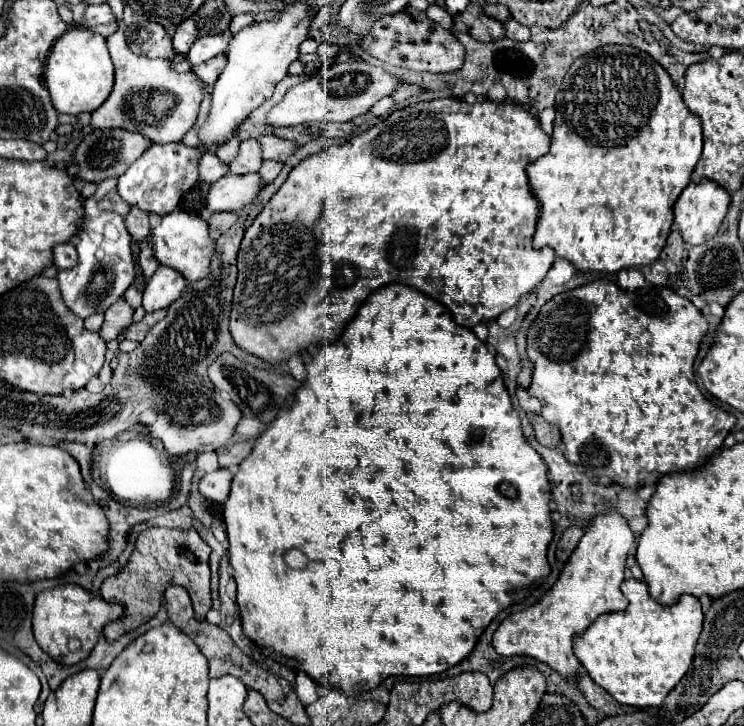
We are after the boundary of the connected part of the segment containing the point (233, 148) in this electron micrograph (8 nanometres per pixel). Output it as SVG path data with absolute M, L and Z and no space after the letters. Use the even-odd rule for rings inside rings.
M233 136L231 140L227 140L225 144L221 144L221 146L217 148L217 156L221 156L221 160L223 160L225 164L229 164L229 162L237 156L239 144L241 144L241 140L239 140L237 136Z

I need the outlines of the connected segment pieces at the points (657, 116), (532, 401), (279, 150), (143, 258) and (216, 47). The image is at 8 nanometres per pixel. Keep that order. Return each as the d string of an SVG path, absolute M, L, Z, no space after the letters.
M603 46L597 48L591 56L579 58L573 62L569 72L565 74L563 88L557 92L555 100L555 110L557 118L553 122L553 136L551 136L551 150L541 156L539 160L531 162L527 166L529 182L533 186L533 192L537 200L543 204L541 214L539 214L539 228L535 232L535 248L553 248L559 258L569 260L577 270L581 272L603 272L603 274L617 274L627 268L639 268L639 266L649 266L659 260L667 236L671 232L673 224L673 204L683 192L683 188L691 182L691 174L695 170L695 164L701 158L701 148L703 148L703 138L701 138L701 120L689 108L683 104L679 90L675 88L673 80L663 72L661 64L657 60L651 60L645 52L639 52L637 48L623 48L623 46Z
M517 386L517 398L519 398L519 404L521 404L523 410L535 410L535 413L540 414L541 402L539 402L535 396L531 396L531 394L527 392L527 388Z
M273 134L269 136L259 136L257 138L259 142L263 142L263 158L265 160L279 160L279 162L285 162L299 146L289 140L283 140L283 138L277 138Z
M147 242L147 244L143 244L143 246L141 246L139 264L141 264L141 268L143 268L143 274L145 274L145 278L149 280L149 278L153 276L153 272L157 270L157 266L159 266L157 258L153 256L153 244L151 244L151 242Z
M225 34L199 38L187 54L187 60L189 60L191 68L197 66L197 64L203 64L205 60L209 60L217 54L227 54L227 44L229 44L229 36L225 36Z

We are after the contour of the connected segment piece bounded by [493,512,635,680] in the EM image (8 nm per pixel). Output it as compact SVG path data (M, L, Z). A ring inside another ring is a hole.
M617 512L597 516L561 570L555 586L537 604L523 612L515 612L501 622L493 634L495 652L501 656L533 658L553 668L565 680L575 680L581 662L573 654L573 638L583 634L601 614L621 612L627 608L627 600L619 586L623 582L627 552L633 546L633 532L623 516L617 516Z

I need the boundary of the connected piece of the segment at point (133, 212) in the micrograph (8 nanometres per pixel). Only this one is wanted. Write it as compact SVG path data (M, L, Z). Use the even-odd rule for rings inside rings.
M131 208L129 214L125 216L125 226L127 226L131 238L133 238L137 244L141 244L141 242L149 236L149 232L151 232L149 214L143 212L143 210L139 210L139 208Z

